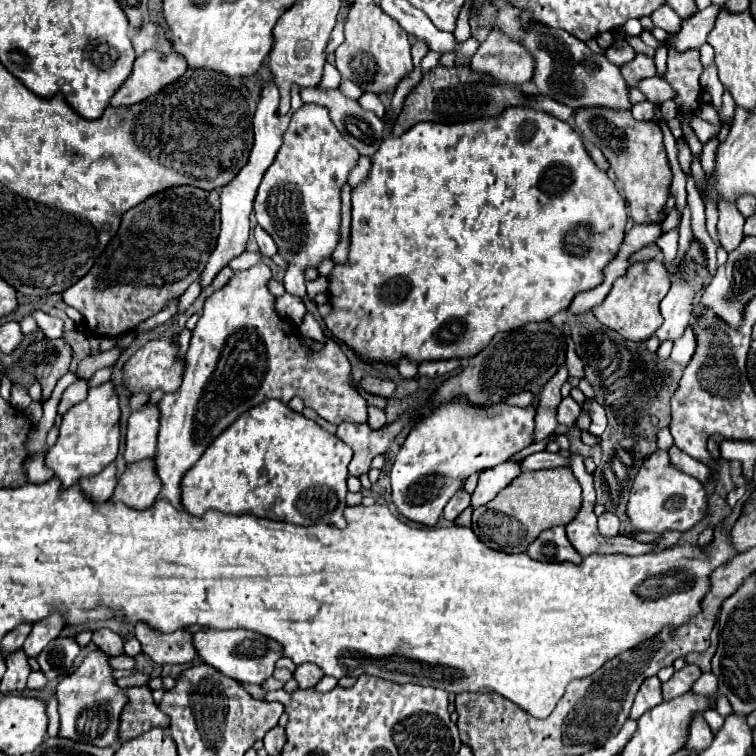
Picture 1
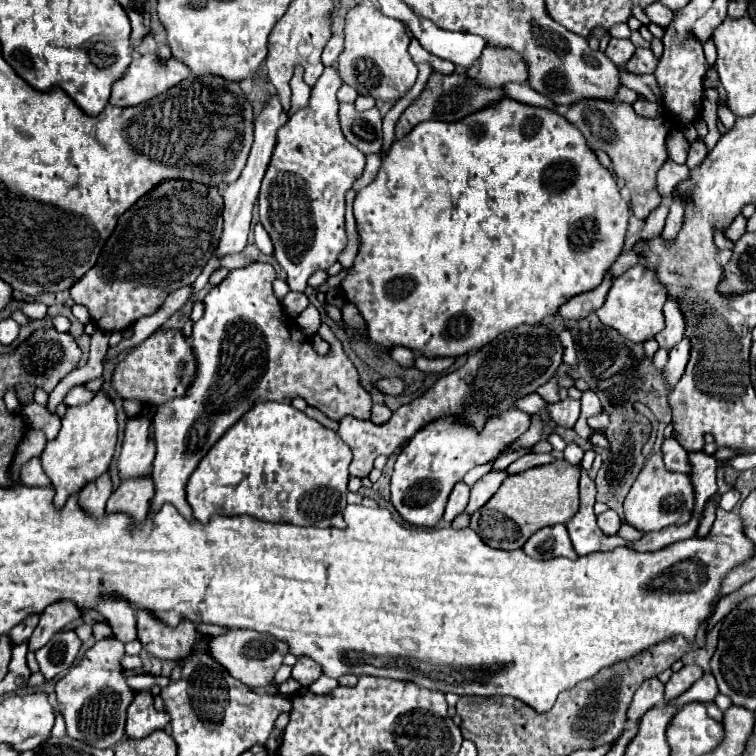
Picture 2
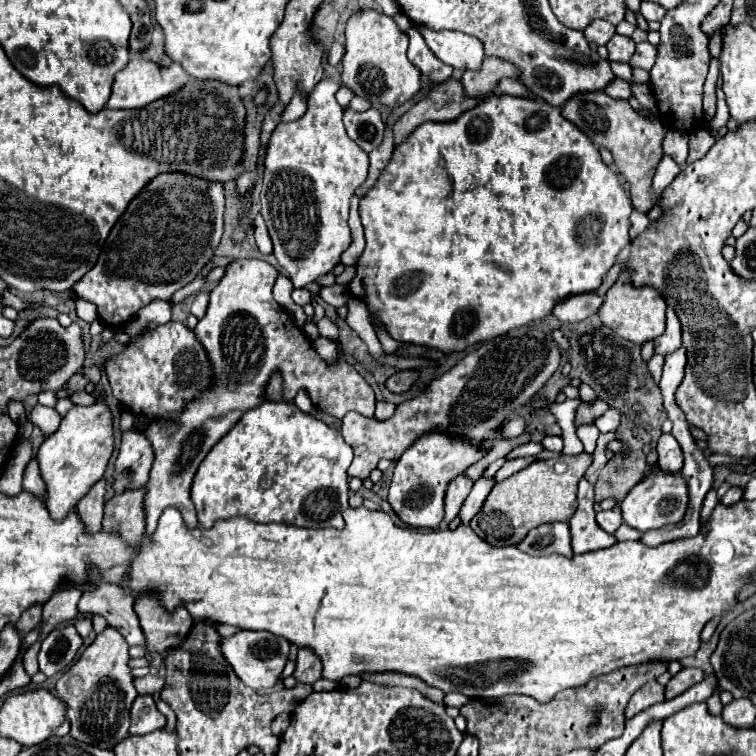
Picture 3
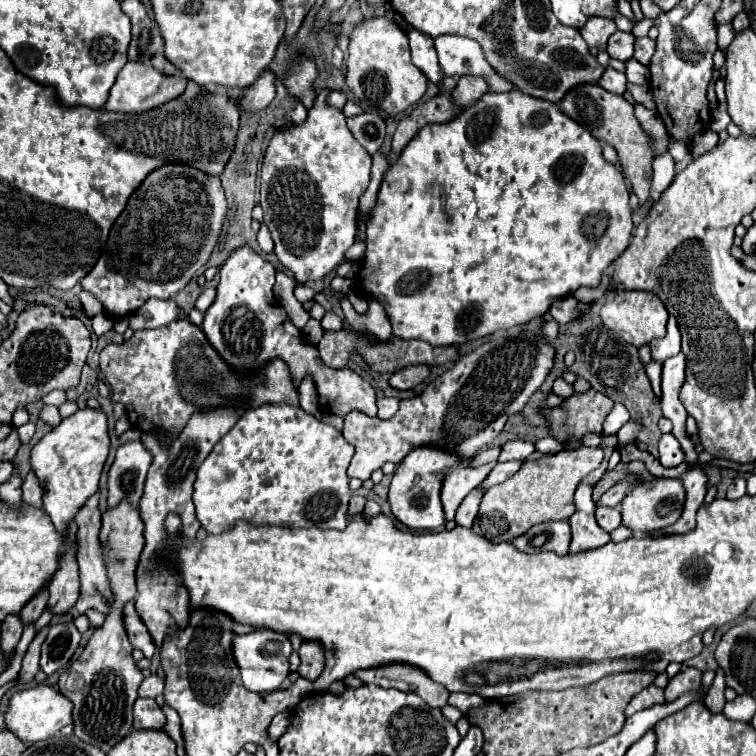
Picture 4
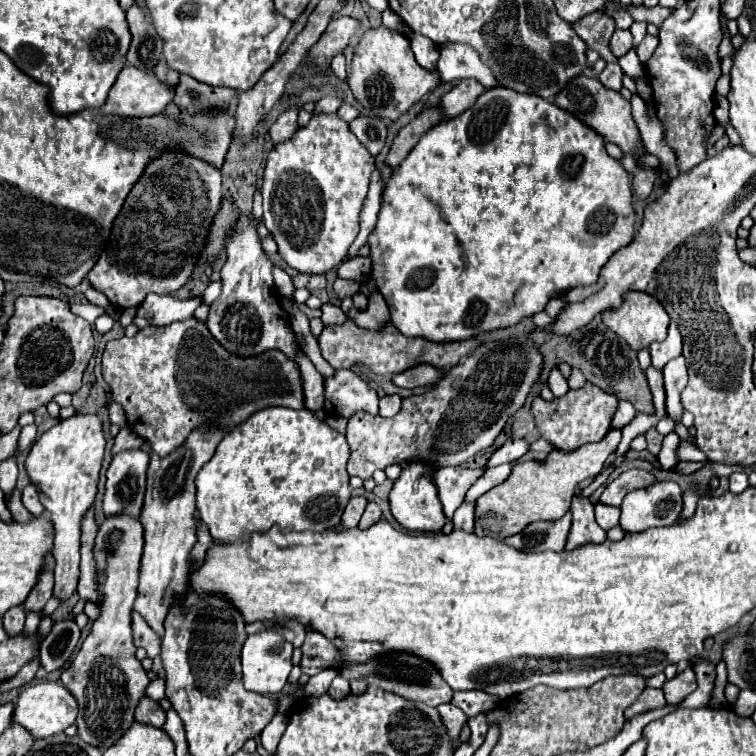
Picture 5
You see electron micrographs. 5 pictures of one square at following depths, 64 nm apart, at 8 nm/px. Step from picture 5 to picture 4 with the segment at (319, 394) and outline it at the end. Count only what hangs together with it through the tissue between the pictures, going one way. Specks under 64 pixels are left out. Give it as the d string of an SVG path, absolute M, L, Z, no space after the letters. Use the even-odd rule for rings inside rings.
M304 378L302 384L298 386L298 398L300 398L300 406L318 416L320 414L320 408L318 408L318 394L316 394L316 388L314 388L314 382L312 378Z

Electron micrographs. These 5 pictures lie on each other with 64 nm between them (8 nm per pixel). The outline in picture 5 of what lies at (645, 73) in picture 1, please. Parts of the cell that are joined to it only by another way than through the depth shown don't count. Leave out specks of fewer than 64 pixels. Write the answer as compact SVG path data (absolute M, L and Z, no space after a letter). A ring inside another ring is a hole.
M646 34L646 38L640 42L640 46L636 48L636 54L638 54L638 58L642 60L642 62L646 62L652 54L654 54L654 50L656 50L656 44L658 44L658 38L656 36L650 36L650 34Z

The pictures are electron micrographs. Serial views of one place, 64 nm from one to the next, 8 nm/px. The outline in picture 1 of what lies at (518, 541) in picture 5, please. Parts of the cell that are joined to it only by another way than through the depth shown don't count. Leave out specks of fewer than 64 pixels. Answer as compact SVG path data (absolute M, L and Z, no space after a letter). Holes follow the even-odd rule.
M564 526L544 530L526 550L526 554L540 562L572 562L580 564L582 556L572 548L566 538Z

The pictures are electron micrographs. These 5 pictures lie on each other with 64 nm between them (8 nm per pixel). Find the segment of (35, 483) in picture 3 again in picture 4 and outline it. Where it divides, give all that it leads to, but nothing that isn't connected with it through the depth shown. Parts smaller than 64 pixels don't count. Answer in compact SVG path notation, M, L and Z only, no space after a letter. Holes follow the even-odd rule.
M32 470L28 472L28 476L26 476L24 484L22 484L22 492L24 492L22 500L26 504L42 508L42 494L44 494L44 490L42 490L42 486L40 486L40 482L38 482L38 478L36 478L36 474Z

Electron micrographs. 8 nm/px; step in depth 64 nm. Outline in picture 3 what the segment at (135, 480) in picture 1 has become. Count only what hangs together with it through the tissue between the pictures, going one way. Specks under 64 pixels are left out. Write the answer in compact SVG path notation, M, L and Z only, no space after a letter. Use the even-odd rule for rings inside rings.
M136 488L112 496L104 508L104 522L102 522L104 530L106 532L116 530L128 544L138 546L146 528L144 494L146 488Z

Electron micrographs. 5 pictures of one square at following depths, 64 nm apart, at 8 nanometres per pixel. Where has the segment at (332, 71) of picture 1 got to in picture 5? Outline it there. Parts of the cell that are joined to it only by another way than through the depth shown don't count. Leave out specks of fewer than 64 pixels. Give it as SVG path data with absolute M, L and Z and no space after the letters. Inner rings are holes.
M312 114L310 122L304 126L304 128L298 128L292 138L280 142L280 144L274 144L274 148L268 152L268 158L266 158L266 168L264 168L264 174L262 174L262 204L264 204L264 224L266 228L270 230L272 238L276 240L278 244L278 254L282 256L282 260L298 270L300 274L326 274L328 270L336 268L340 262L344 262L348 258L348 248L350 244L354 242L354 238L358 236L358 230L360 230L360 224L358 224L358 214L362 210L362 202L366 198L366 192L368 192L368 182L370 182L370 174L374 170L374 156L360 144L360 140L350 132L348 124L344 120L338 120L338 114Z

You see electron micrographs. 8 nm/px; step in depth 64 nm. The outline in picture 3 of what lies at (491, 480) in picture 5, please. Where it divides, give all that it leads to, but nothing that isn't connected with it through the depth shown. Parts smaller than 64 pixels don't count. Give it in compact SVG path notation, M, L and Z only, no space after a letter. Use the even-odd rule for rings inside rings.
M524 456L524 458L516 458L516 460L508 460L498 472L496 472L496 480L498 482L502 482L504 478L508 478L508 476L512 476L512 474L516 474L516 472L520 472L522 468L526 468L528 464L532 464L532 462L536 462L538 458L536 456Z

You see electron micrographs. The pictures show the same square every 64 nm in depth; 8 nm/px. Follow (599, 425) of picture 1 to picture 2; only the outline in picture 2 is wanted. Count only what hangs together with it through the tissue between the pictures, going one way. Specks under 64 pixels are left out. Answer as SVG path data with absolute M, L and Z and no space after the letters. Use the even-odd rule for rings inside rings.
M586 390L582 394L582 414L584 416L598 416L598 414L602 414L602 404L600 404L598 396L592 390Z

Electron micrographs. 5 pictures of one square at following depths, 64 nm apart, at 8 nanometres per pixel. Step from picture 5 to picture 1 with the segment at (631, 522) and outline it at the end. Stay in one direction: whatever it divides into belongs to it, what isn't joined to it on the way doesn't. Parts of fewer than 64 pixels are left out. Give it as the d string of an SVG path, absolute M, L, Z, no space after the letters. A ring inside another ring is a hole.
M656 450L648 460L644 460L640 472L634 478L634 486L628 500L628 516L636 530L688 532L706 516L706 512L708 512L708 494L704 484L672 466L668 452Z

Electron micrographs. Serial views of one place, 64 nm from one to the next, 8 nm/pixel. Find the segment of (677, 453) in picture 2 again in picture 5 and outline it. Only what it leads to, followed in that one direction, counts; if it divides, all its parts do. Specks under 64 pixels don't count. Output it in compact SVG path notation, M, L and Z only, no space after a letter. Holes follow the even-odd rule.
M670 432L670 434L666 434L664 440L662 440L662 448L660 448L658 460L660 460L660 464L662 464L664 470L672 470L672 468L680 462L680 458L678 458L678 454L676 454L680 442L674 440L674 438L678 438L678 434L676 434L676 432Z

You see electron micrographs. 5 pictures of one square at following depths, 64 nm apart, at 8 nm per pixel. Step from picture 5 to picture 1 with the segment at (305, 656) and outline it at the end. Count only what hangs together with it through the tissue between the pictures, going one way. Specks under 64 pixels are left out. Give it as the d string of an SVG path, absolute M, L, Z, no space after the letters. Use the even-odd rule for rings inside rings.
M300 664L294 672L294 680L298 682L298 688L314 688L322 676L324 672L320 672L320 668L316 668L314 664Z

